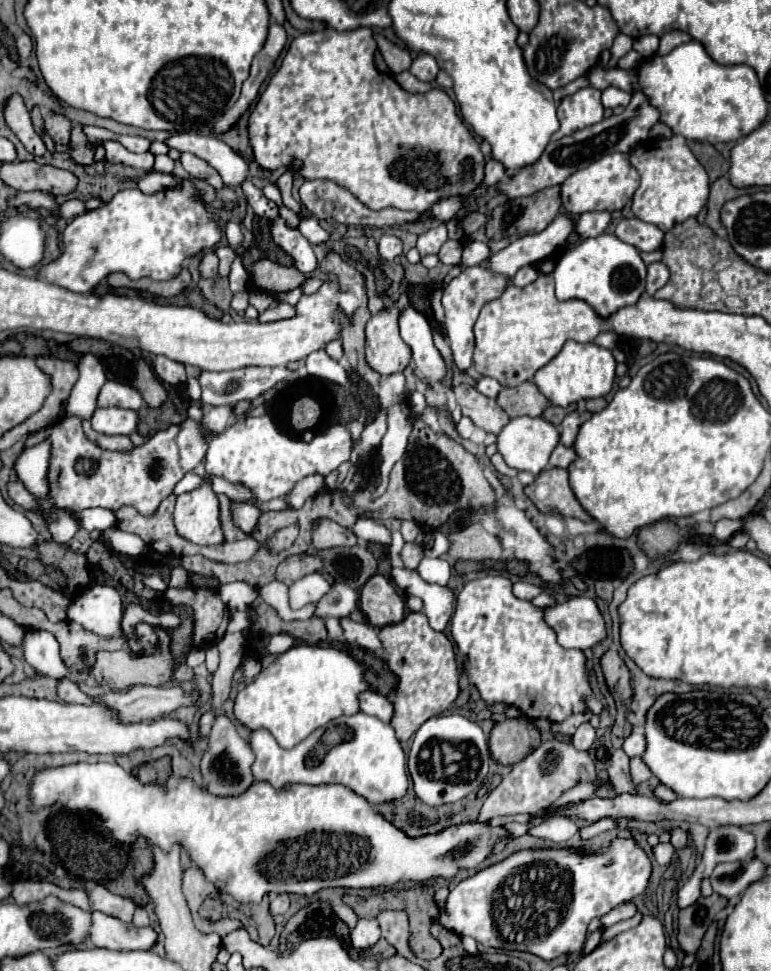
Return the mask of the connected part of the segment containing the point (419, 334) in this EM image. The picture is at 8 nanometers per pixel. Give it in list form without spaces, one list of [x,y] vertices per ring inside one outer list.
[[[404,306],[404,308],[400,308],[398,326],[400,326],[402,340],[412,350],[412,360],[414,360],[416,368],[430,382],[442,382],[442,378],[446,374],[446,366],[444,366],[440,352],[436,350],[436,346],[432,342],[432,328],[430,328],[428,320],[412,306]]]

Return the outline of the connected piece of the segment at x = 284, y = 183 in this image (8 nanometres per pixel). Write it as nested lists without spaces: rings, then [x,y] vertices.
[[[290,172],[282,174],[282,176],[278,178],[276,186],[278,186],[278,190],[282,192],[282,202],[284,202],[290,210],[298,212],[298,210],[300,210],[300,202],[296,202],[296,200],[292,198],[292,174],[290,174]]]

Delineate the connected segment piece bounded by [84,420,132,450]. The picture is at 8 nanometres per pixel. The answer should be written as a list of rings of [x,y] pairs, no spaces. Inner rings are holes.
[[[84,420],[84,432],[92,442],[96,442],[96,444],[100,442],[100,446],[106,450],[128,450],[128,448],[132,448],[132,442],[128,436],[108,436],[108,434],[94,432],[90,426],[90,420]]]

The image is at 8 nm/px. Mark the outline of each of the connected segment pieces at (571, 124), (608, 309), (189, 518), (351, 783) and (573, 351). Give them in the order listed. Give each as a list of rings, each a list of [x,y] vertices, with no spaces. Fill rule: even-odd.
[[[582,88],[570,96],[566,96],[558,106],[560,130],[552,136],[552,140],[570,136],[586,126],[592,126],[604,118],[604,106],[600,104],[598,88]]]
[[[602,234],[598,238],[580,240],[574,248],[566,250],[552,272],[556,280],[558,300],[586,300],[600,316],[610,316],[622,306],[634,304],[644,292],[646,264],[642,262],[638,250],[612,234]]]
[[[208,484],[176,498],[174,526],[182,538],[200,546],[216,546],[224,542],[218,498]]]
[[[358,712],[358,714],[342,716],[334,720],[330,726],[318,728],[306,740],[302,740],[290,750],[280,748],[268,730],[254,730],[250,738],[250,746],[256,754],[256,762],[252,766],[254,776],[258,780],[270,782],[274,790],[282,790],[282,786],[288,786],[288,784],[338,782],[348,786],[356,794],[364,796],[370,804],[382,804],[382,802],[398,800],[404,796],[408,788],[406,758],[394,734],[394,728],[390,724],[384,724],[382,720],[370,714]]]
[[[570,340],[564,344],[564,348],[560,350],[556,358],[552,358],[546,366],[542,366],[534,374],[534,384],[550,400],[550,404],[566,408],[578,400],[606,396],[614,384],[614,368],[616,368],[616,362],[608,348]]]

